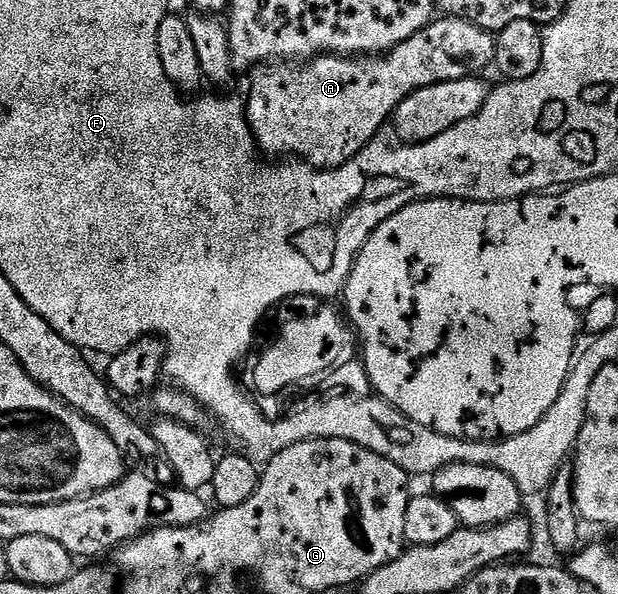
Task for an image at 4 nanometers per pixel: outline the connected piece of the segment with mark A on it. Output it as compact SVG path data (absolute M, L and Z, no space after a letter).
M437 17L432 23L428 23L422 31L415 33L415 37L407 37L394 51L388 52L384 57L379 55L318 55L308 61L273 61L268 65L261 65L252 72L253 84L249 87L249 99L247 98L247 114L249 127L253 131L253 137L257 141L258 148L269 157L296 157L298 160L313 164L318 169L332 169L341 167L347 161L351 161L365 148L368 143L378 138L377 130L390 122L391 116L398 105L411 93L423 89L427 85L435 85L443 81L459 81L482 74L484 67L492 68L497 57L497 41L492 31L484 31L479 25L475 25L466 19L454 19L452 17Z

